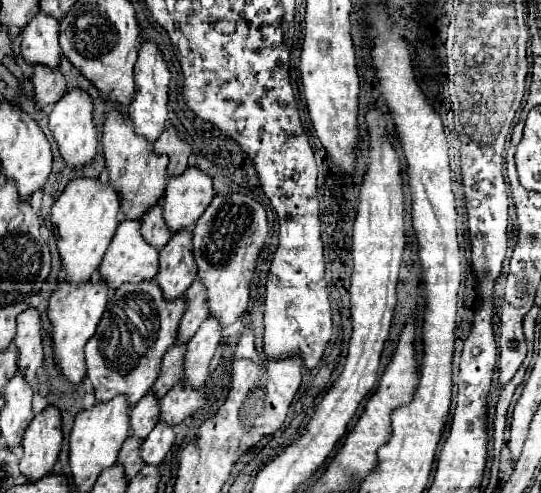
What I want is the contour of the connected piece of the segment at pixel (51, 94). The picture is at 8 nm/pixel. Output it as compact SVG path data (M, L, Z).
M35 67L33 85L35 85L35 101L39 107L53 105L65 93L63 73L51 71L51 67Z

